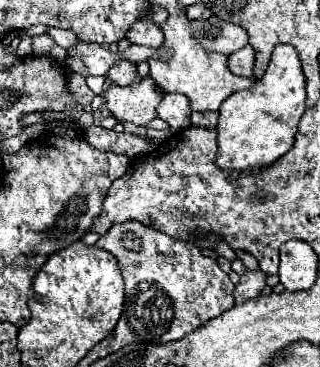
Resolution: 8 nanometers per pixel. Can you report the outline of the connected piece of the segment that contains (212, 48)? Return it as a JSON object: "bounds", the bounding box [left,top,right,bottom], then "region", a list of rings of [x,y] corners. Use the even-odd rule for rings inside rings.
{"bounds":[193,16,249,54],"region":[[[211,16],[209,20],[195,20],[193,34],[209,52],[231,54],[249,44],[247,30],[243,30],[237,24],[223,22],[217,16]]]}

